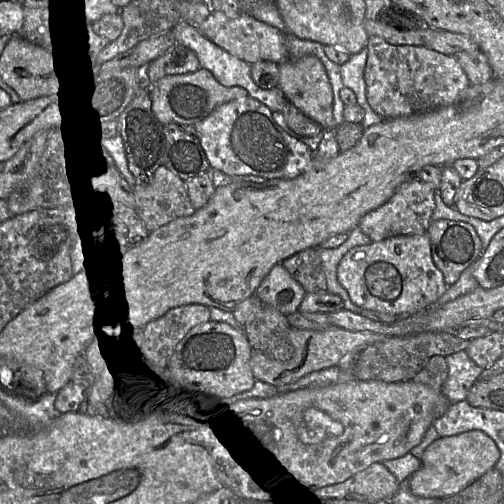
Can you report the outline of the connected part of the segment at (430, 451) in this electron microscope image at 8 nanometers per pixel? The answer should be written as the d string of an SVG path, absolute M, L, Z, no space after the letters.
M470 430L458 435L440 437L424 451L419 469L409 478L413 495L441 499L457 494L484 473L494 468L500 451L494 440L480 430Z

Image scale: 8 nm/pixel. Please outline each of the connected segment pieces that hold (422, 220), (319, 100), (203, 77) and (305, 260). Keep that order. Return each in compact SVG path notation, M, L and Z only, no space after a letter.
M411 179L403 183L385 204L364 215L358 224L358 228L372 242L382 241L395 236L426 233L432 222L431 216L435 209L435 192L436 190L432 185L418 179Z
M305 56L299 59L287 59L279 64L280 79L278 87L287 100L304 115L320 125L322 130L333 130L338 127L333 116L333 90L326 69L316 56Z
M199 68L193 73L164 76L151 85L148 92L152 113L162 125L194 125L206 118L217 106L249 97L248 92L242 87L221 85L214 75L204 68Z
M316 248L305 249L283 260L281 265L302 285L306 293L326 290L326 278Z

